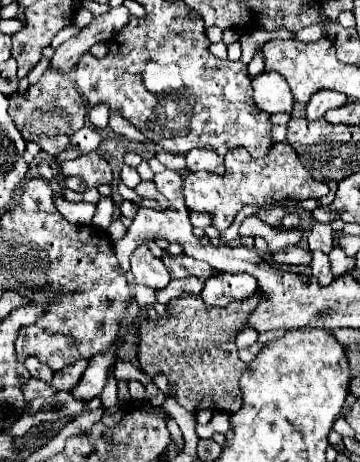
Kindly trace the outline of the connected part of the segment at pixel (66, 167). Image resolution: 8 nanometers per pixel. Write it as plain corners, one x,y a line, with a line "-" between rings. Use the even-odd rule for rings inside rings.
85,153
85,155
77,157
75,161
59,163
59,169
63,171
65,177
69,177
69,175
83,177
87,187
99,187
103,183
113,181
113,173
111,173
109,163
97,153

